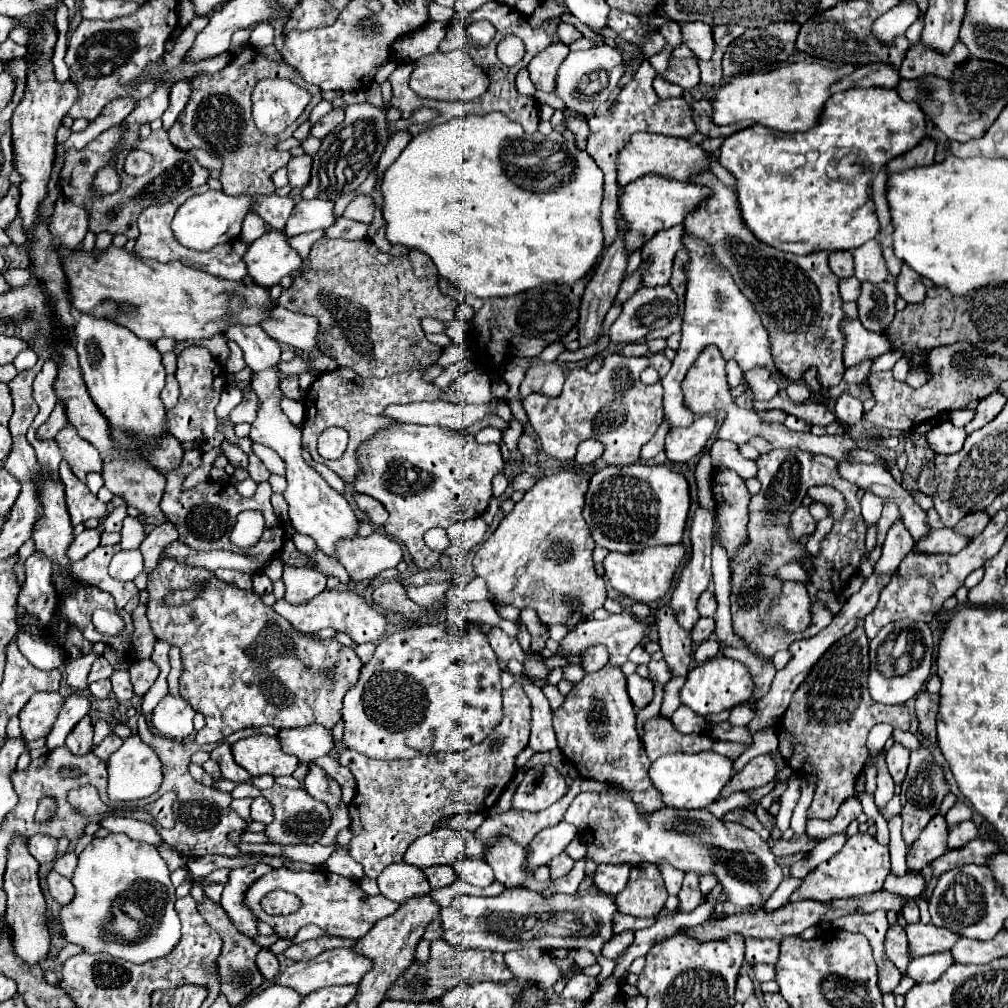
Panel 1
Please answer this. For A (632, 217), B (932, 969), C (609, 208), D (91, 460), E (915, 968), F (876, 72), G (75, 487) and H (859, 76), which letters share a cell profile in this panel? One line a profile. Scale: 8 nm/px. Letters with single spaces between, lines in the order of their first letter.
A
B E
C
D
F H
G

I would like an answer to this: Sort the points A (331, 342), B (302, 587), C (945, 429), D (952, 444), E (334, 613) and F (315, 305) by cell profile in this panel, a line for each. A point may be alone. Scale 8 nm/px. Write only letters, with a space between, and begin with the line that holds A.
A F
B
C D
E

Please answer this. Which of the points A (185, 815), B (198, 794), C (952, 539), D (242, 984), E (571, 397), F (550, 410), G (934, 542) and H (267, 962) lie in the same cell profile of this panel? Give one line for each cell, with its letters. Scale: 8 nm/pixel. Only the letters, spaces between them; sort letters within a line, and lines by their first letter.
A B
C G
D
E F
H

